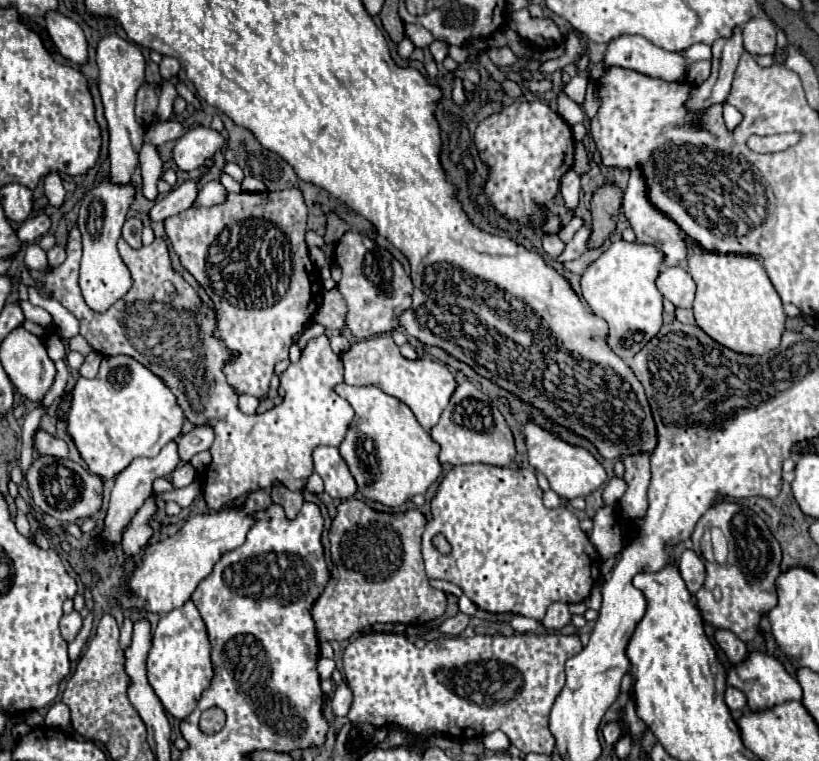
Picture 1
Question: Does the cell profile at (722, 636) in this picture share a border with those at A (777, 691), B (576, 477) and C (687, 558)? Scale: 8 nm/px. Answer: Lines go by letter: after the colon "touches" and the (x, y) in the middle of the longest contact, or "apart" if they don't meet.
A: touches (741, 661)
B: apart
C: apart

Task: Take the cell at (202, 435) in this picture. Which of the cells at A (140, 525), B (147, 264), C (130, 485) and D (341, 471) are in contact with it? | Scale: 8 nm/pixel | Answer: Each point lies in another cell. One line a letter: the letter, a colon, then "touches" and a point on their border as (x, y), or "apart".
A: apart
B: touches (213, 432)
C: touches (177, 451)
D: apart

